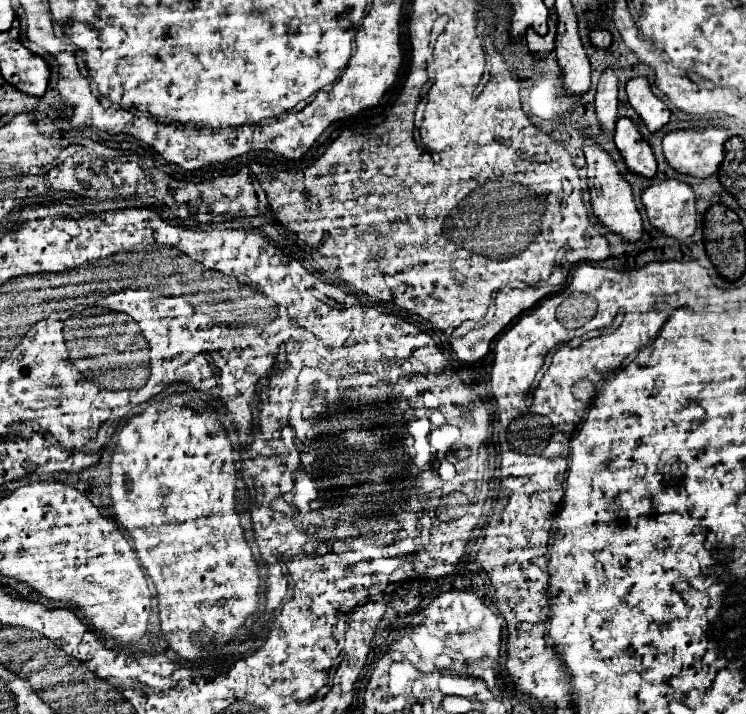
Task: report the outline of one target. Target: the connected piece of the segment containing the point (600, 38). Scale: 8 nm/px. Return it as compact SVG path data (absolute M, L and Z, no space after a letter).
M593 30L591 32L591 44L599 50L607 50L611 46L611 34L607 30Z

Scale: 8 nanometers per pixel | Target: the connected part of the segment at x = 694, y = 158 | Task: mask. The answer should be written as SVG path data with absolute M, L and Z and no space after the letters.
M725 128L675 130L663 138L663 156L675 172L707 178L717 174L725 158L723 144L729 138Z

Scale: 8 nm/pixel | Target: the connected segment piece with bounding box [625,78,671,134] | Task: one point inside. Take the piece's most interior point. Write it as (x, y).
(653, 112)

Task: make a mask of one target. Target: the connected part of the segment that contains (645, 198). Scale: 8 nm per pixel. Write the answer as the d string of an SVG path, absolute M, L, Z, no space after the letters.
M663 180L649 186L641 196L647 218L663 236L685 240L697 226L693 190L681 180Z

